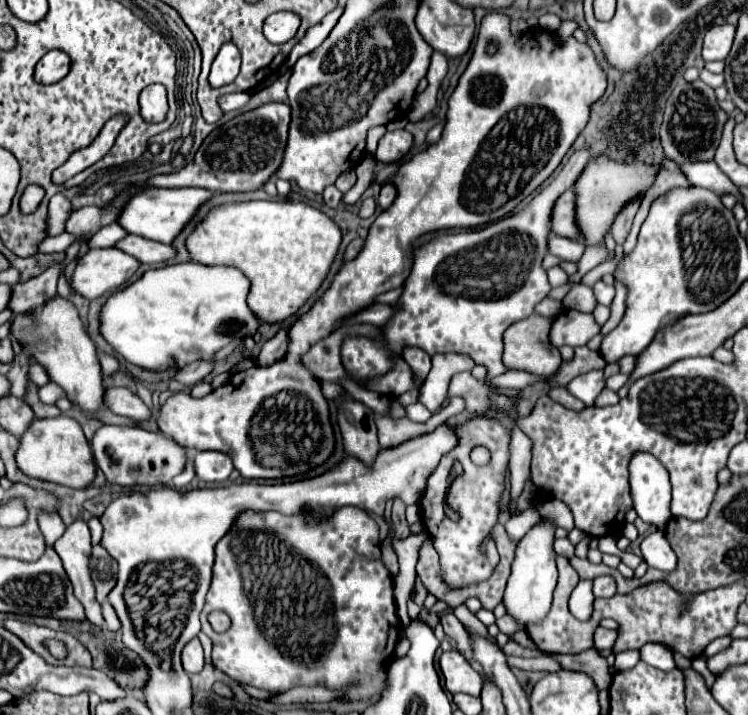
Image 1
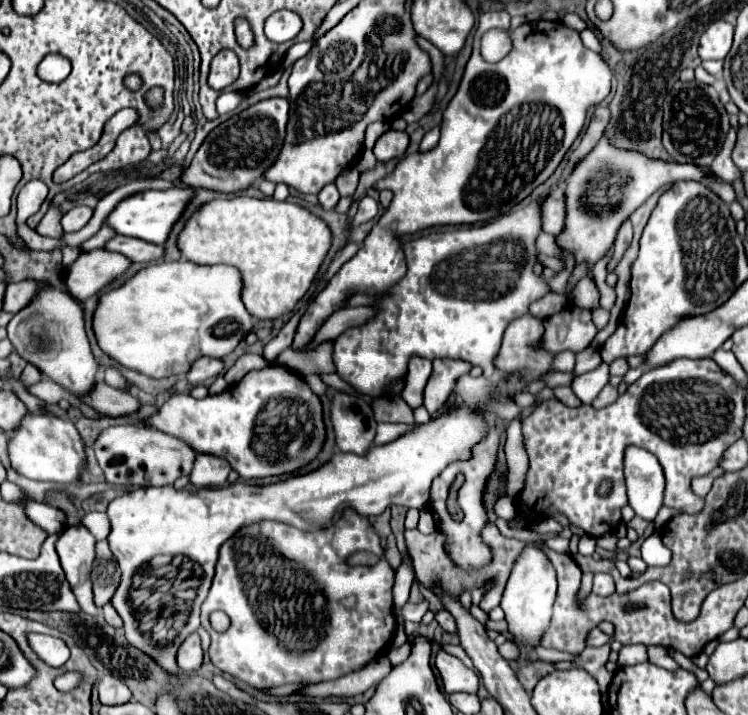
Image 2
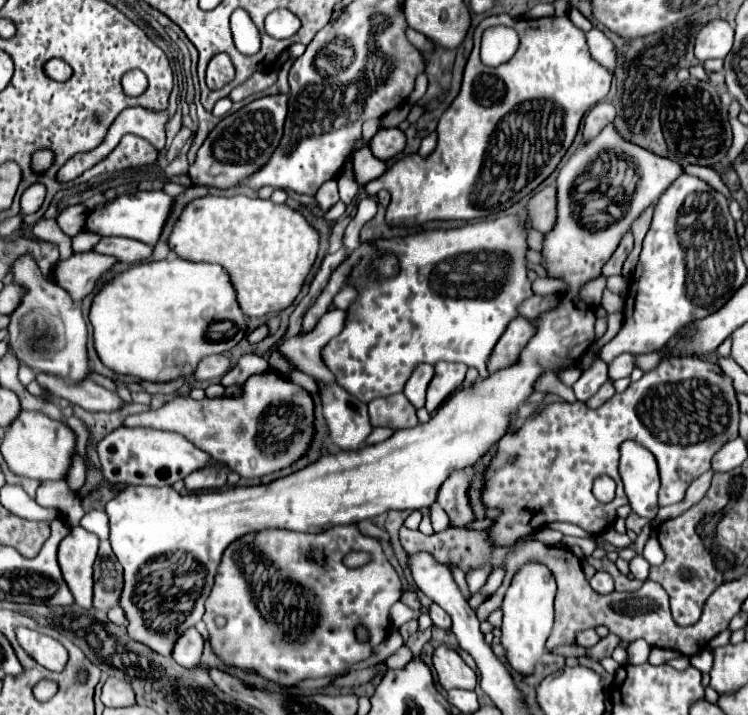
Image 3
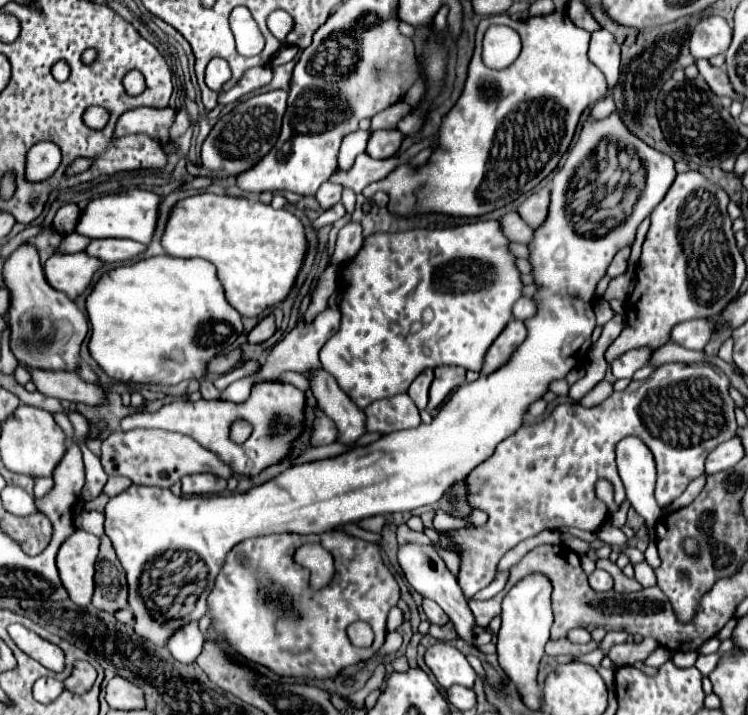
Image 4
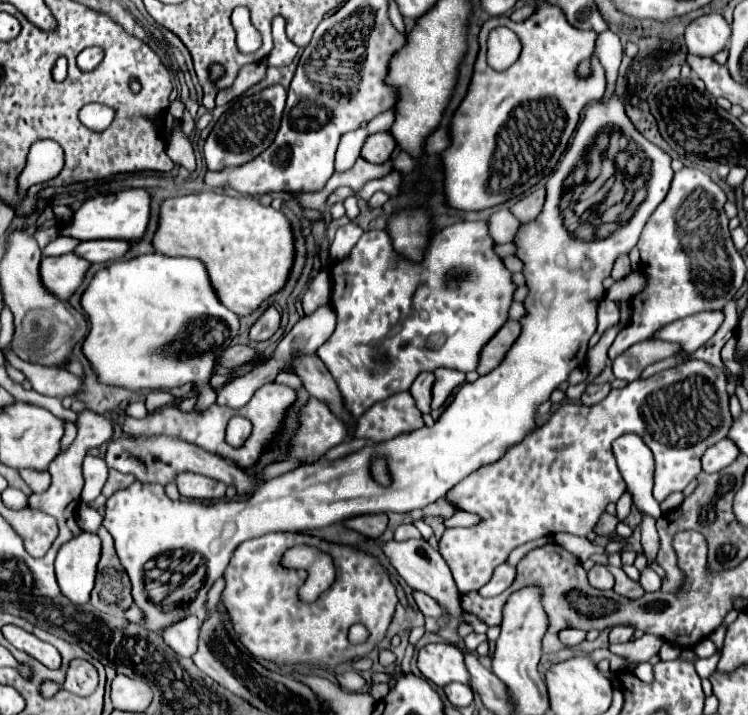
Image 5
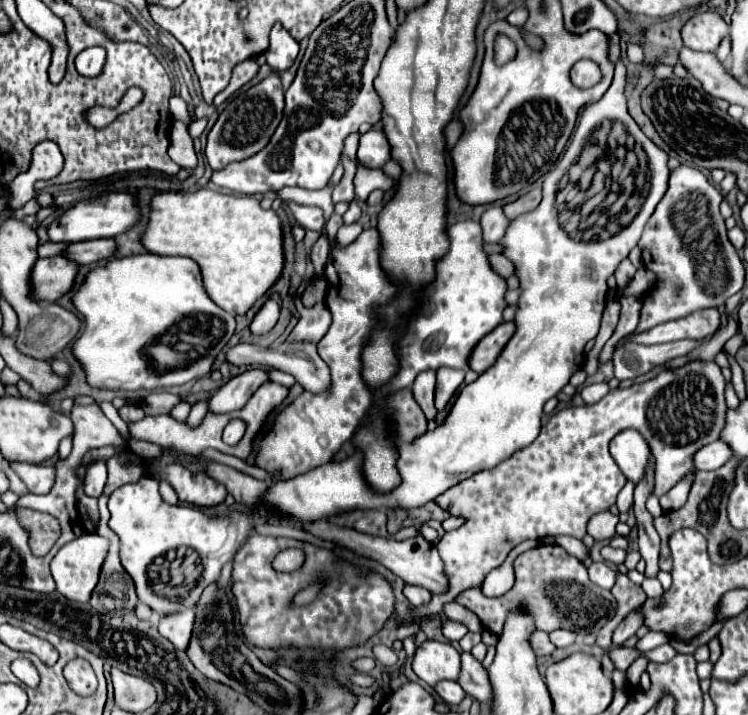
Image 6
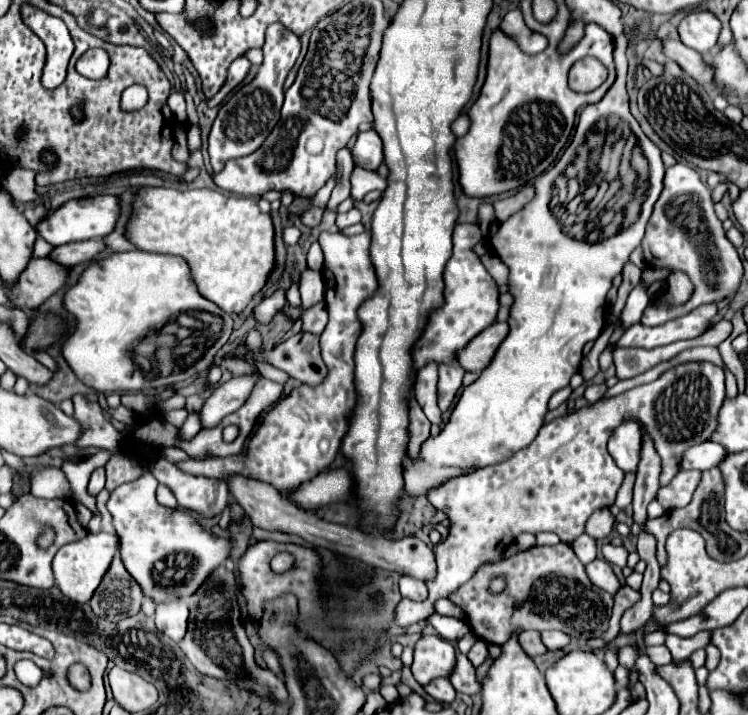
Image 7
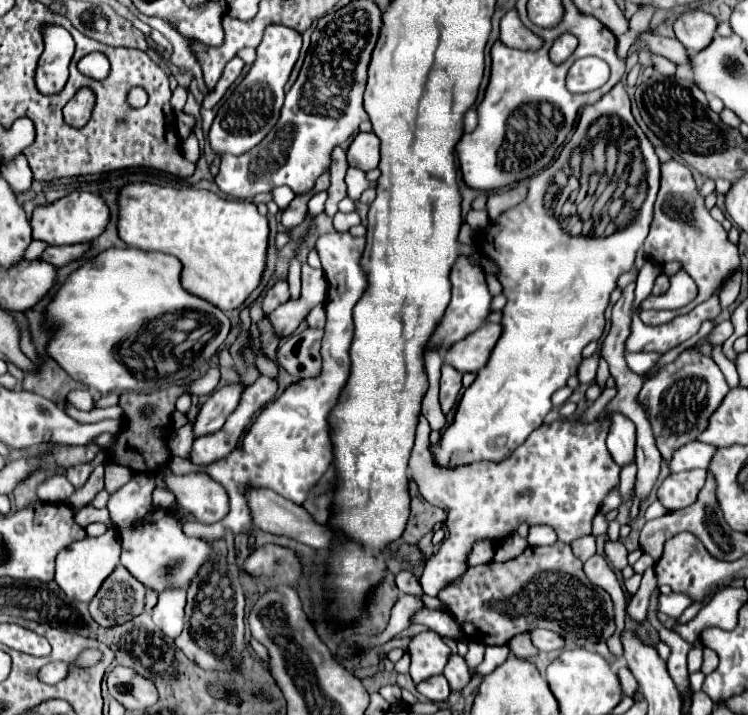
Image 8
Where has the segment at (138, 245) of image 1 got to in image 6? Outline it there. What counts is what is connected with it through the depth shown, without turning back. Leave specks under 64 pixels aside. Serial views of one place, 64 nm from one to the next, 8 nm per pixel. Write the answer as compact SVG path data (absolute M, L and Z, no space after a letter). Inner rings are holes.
M88 240L88 242L76 242L68 244L66 256L78 264L92 264L100 260L108 260L118 252L118 244L114 240Z

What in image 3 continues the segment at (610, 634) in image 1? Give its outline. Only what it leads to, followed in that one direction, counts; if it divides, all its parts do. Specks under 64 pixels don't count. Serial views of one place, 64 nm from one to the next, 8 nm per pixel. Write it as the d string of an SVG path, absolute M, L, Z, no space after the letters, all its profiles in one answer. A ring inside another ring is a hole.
M584 630L584 632L580 632L578 634L578 644L580 646L584 646L584 648L590 648L590 646L594 646L594 644L598 644L600 642L600 636L596 634L596 630Z

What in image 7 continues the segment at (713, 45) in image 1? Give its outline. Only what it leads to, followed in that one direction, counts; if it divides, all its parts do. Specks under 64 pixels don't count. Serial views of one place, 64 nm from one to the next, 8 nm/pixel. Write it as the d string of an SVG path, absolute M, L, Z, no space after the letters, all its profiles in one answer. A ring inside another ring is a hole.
M702 10L702 12L690 12L678 26L680 40L698 52L710 52L720 36L722 22L716 14Z

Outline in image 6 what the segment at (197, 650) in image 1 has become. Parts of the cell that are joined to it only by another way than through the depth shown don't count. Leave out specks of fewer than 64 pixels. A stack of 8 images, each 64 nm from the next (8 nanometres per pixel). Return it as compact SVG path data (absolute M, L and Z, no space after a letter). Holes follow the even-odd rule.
M182 610L178 614L170 614L164 616L158 624L160 634L170 640L178 650L188 650L188 640L192 636L192 628L194 628L194 612L192 610Z

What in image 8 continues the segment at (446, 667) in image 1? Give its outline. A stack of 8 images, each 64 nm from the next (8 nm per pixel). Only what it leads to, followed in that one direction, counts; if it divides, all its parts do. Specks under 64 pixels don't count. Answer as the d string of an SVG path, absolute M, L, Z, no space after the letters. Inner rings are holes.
M432 630L416 634L410 642L410 676L416 684L420 680L428 680L430 676L438 676L444 672L448 660L450 660L450 646Z

